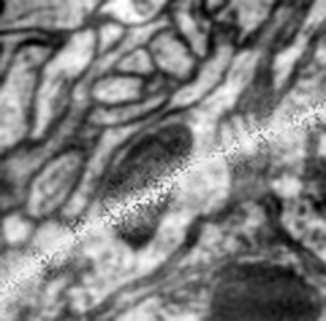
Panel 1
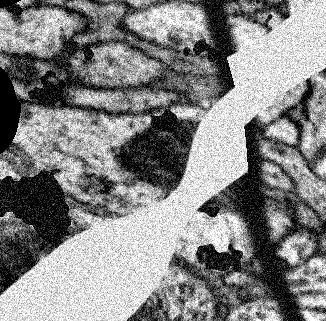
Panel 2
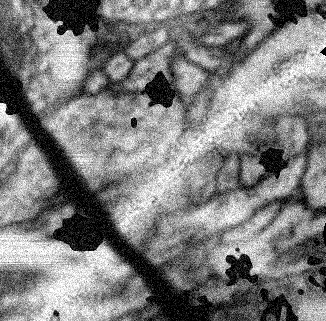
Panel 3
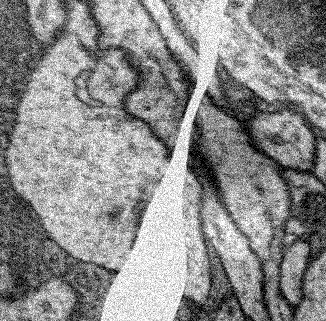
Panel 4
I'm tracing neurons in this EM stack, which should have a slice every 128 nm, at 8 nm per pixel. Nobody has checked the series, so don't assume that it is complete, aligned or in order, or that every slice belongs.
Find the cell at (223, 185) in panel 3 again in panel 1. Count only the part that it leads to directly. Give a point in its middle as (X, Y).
(139, 63)

